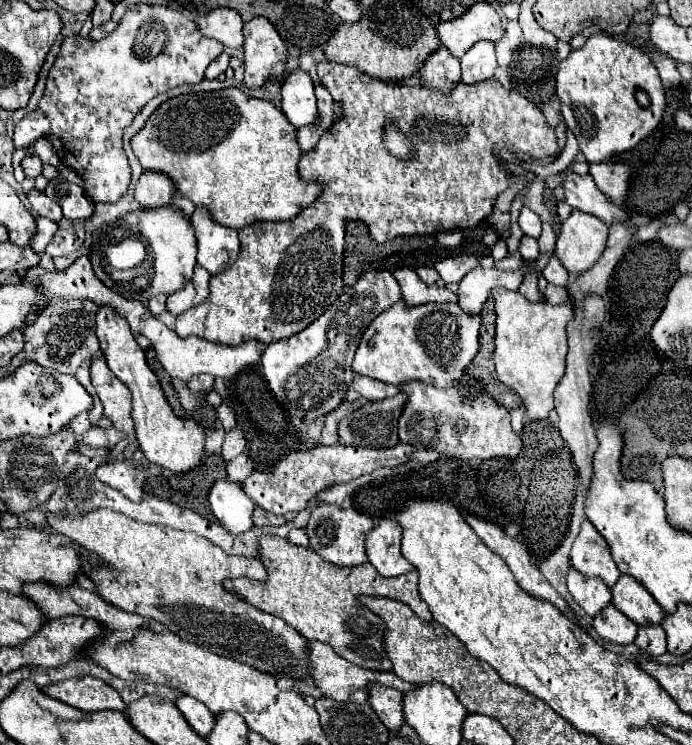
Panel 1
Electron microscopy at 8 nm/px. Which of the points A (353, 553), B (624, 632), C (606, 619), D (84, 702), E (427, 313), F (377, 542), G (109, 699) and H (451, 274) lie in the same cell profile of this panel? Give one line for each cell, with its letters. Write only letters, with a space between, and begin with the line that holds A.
A
B C
D G
E
F
H

